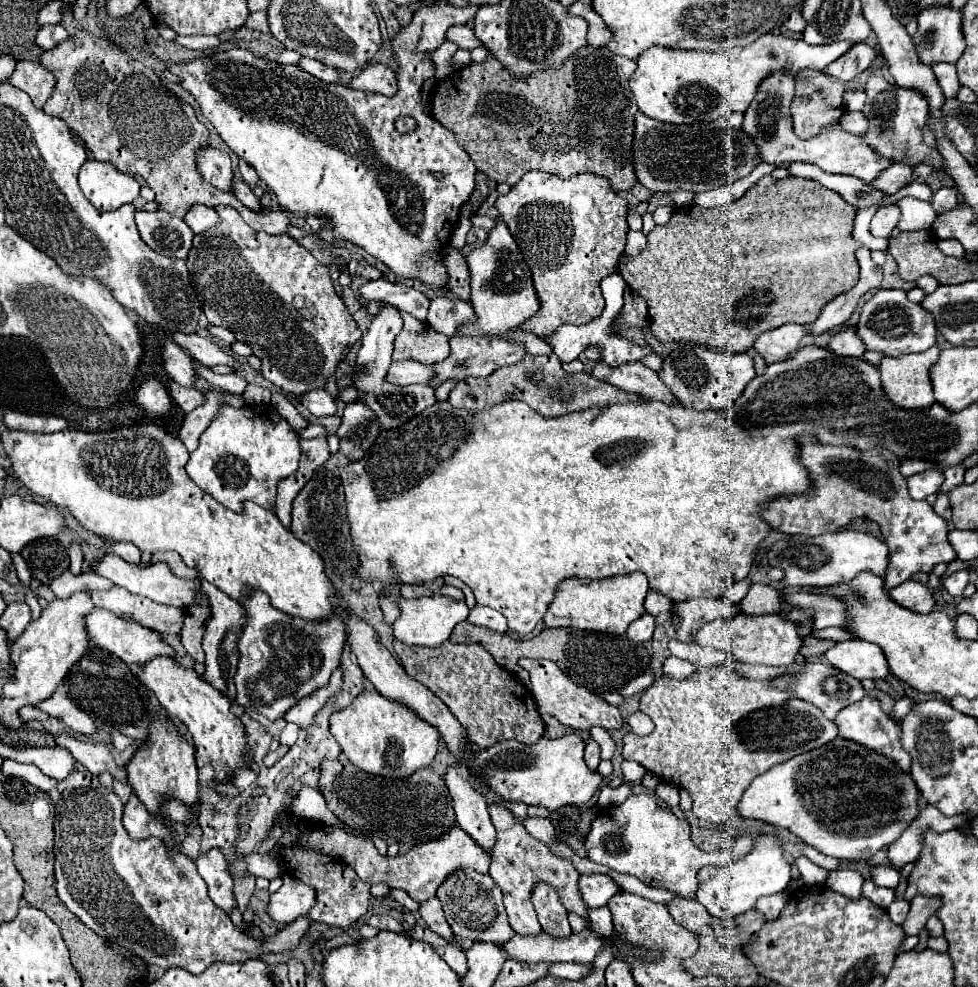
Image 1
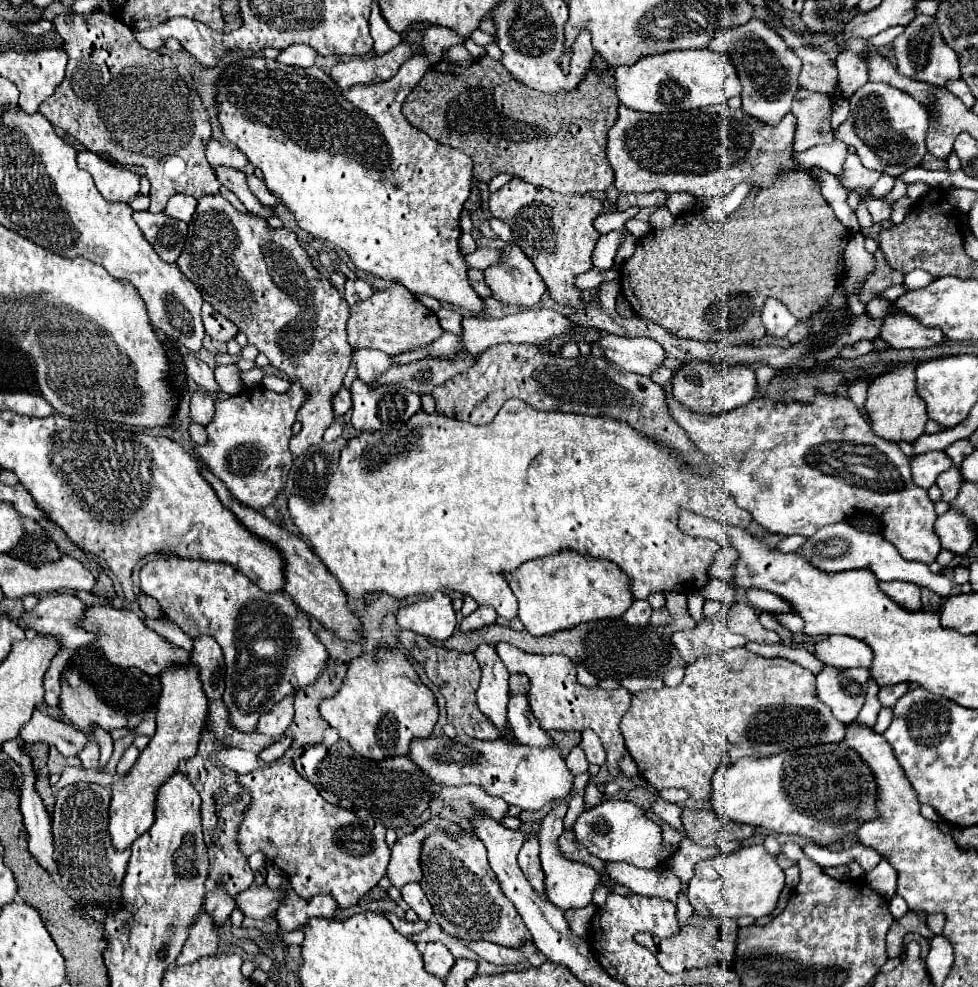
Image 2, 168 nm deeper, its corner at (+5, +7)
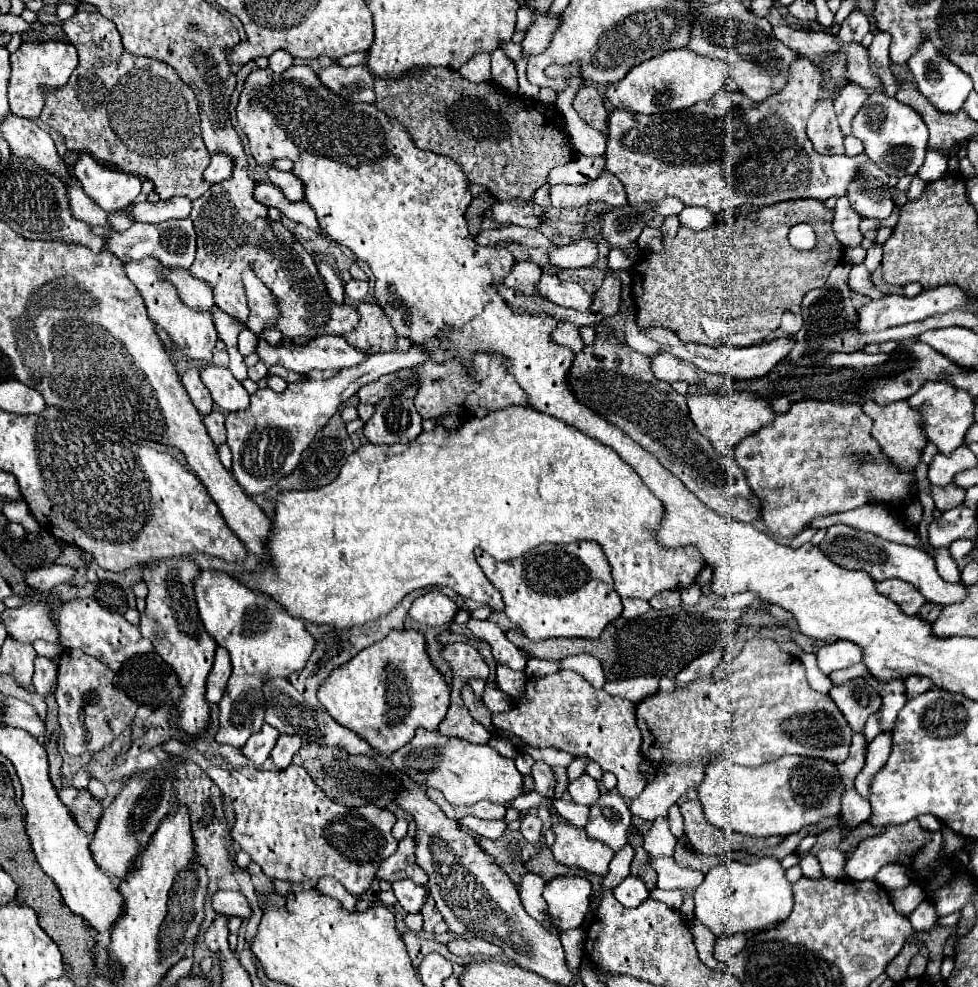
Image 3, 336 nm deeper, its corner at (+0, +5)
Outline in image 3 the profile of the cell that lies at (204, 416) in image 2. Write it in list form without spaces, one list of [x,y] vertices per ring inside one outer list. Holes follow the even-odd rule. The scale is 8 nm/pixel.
[[[211,411],[209,415],[203,417],[203,423],[205,423],[207,433],[209,433],[209,437],[213,439],[215,445],[225,441],[225,425],[223,425],[223,423],[225,423],[225,417],[223,417],[223,413]]]

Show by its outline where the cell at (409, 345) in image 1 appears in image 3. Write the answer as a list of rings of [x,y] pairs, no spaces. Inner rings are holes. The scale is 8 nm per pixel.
[[[361,303],[359,307],[359,327],[353,333],[347,333],[345,339],[349,345],[363,349],[367,353],[381,353],[381,351],[407,351],[413,343],[397,331],[389,323],[385,311],[377,303]]]

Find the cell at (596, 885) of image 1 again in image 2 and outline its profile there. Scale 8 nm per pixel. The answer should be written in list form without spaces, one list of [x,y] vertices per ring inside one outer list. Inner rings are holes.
[[[552,809],[548,817],[544,817],[544,823],[540,825],[538,837],[540,837],[540,859],[542,859],[542,871],[544,871],[544,893],[552,905],[556,905],[562,911],[568,911],[568,909],[586,907],[588,903],[592,903],[592,891],[598,887],[600,875],[590,865],[568,861],[558,851],[558,837],[564,831],[564,825],[562,825],[564,813],[566,811]]]

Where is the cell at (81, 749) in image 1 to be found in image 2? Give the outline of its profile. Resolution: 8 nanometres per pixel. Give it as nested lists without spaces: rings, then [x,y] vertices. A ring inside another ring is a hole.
[[[36,709],[28,725],[20,729],[20,739],[24,743],[42,741],[42,743],[54,745],[64,757],[78,755],[80,747],[84,747],[84,735],[78,729],[72,729],[72,725],[42,713],[42,709]]]

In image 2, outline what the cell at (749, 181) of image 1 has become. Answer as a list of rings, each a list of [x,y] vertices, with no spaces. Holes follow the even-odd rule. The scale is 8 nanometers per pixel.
[[[866,83],[852,95],[850,117],[838,127],[836,137],[846,145],[852,145],[868,169],[898,177],[924,159],[926,131],[928,113],[914,97],[884,83]]]

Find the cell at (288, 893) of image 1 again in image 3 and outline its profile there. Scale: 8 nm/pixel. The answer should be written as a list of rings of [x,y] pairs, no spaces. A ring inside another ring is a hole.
[[[219,891],[213,897],[213,909],[217,913],[225,913],[229,917],[243,917],[243,919],[249,919],[253,913],[247,897],[241,891]]]

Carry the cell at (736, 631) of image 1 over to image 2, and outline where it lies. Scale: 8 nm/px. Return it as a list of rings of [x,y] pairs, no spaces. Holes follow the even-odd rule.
[[[736,603],[734,605],[732,615],[726,621],[726,625],[734,633],[746,635],[750,641],[756,641],[756,643],[780,643],[778,633],[764,629],[760,625],[760,621],[758,621],[756,611],[750,605],[744,605],[744,603]]]

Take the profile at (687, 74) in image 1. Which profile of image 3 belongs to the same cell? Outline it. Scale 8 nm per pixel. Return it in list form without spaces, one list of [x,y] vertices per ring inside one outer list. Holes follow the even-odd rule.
[[[671,49],[633,67],[625,79],[611,83],[605,97],[613,107],[633,113],[679,111],[699,101],[713,99],[713,95],[717,95],[717,91],[721,91],[729,79],[729,65],[725,61],[693,53],[691,49]]]

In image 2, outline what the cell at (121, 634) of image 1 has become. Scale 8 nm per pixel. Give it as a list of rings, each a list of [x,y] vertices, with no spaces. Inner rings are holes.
[[[68,593],[42,595],[32,611],[24,611],[16,617],[20,629],[34,629],[38,635],[56,637],[62,647],[78,649],[92,641],[92,635],[76,627],[76,621],[84,615],[86,605]]]

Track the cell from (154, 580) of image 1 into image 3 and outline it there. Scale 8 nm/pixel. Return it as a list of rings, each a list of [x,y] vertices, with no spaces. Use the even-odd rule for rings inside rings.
[[[201,571],[193,579],[193,589],[205,631],[217,641],[219,647],[229,651],[233,665],[225,695],[219,701],[219,733],[215,739],[217,743],[243,747],[251,733],[259,731],[265,723],[265,709],[259,707],[261,703],[265,705],[265,679],[289,679],[293,673],[301,671],[317,643],[305,631],[301,619],[289,615],[285,607],[281,607],[275,599],[253,591],[229,573]]]

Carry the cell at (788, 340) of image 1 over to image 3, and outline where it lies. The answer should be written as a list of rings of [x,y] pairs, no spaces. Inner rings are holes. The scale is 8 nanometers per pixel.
[[[785,313],[783,321],[781,321],[781,329],[789,335],[795,335],[799,329],[803,327],[803,317],[801,315],[793,315],[793,313]]]

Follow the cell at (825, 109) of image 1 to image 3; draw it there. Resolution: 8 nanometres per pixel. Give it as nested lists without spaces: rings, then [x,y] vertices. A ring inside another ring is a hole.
[[[821,99],[815,105],[815,109],[807,121],[807,137],[811,139],[817,153],[835,155],[835,153],[845,151],[843,149],[843,133],[839,129],[831,99],[829,101]]]

